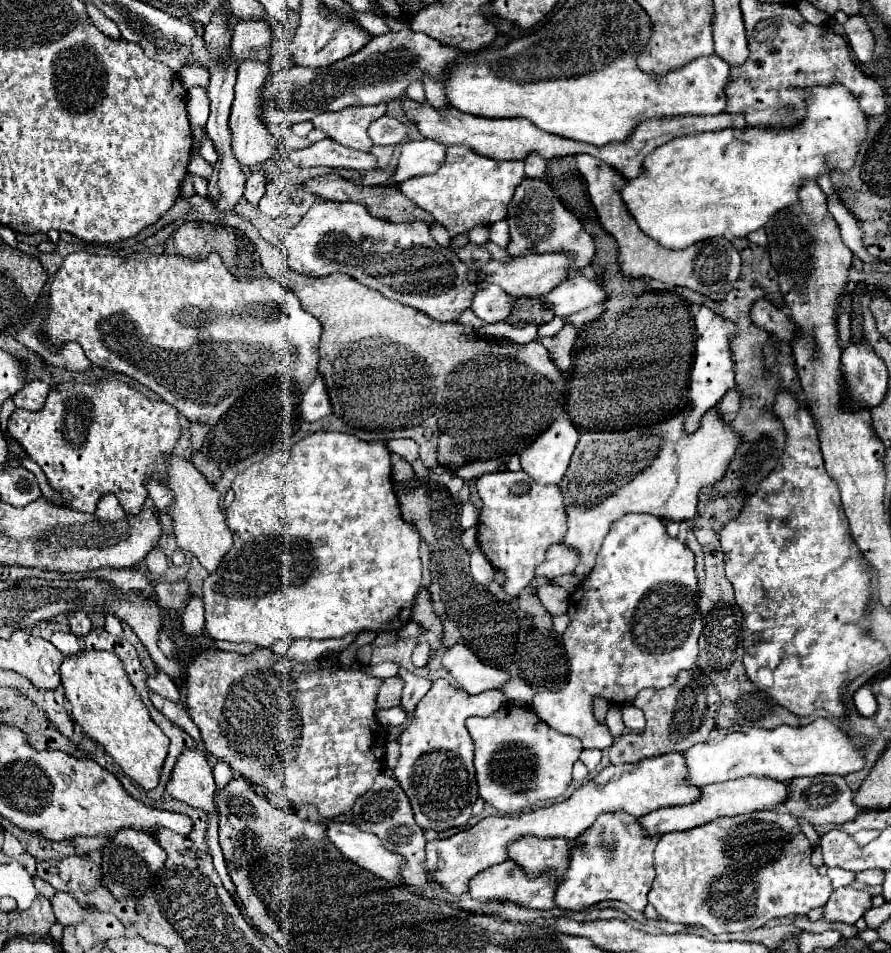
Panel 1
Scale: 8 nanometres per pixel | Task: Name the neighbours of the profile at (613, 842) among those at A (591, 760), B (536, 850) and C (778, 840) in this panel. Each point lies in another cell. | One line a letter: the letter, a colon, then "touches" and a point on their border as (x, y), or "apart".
A: apart
B: touches (568, 865)
C: touches (655, 869)

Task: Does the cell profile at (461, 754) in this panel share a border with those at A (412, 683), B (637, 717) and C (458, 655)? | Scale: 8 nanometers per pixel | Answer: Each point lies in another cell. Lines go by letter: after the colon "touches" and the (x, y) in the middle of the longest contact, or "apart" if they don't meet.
A: touches (421, 699)
B: apart
C: touches (477, 693)

